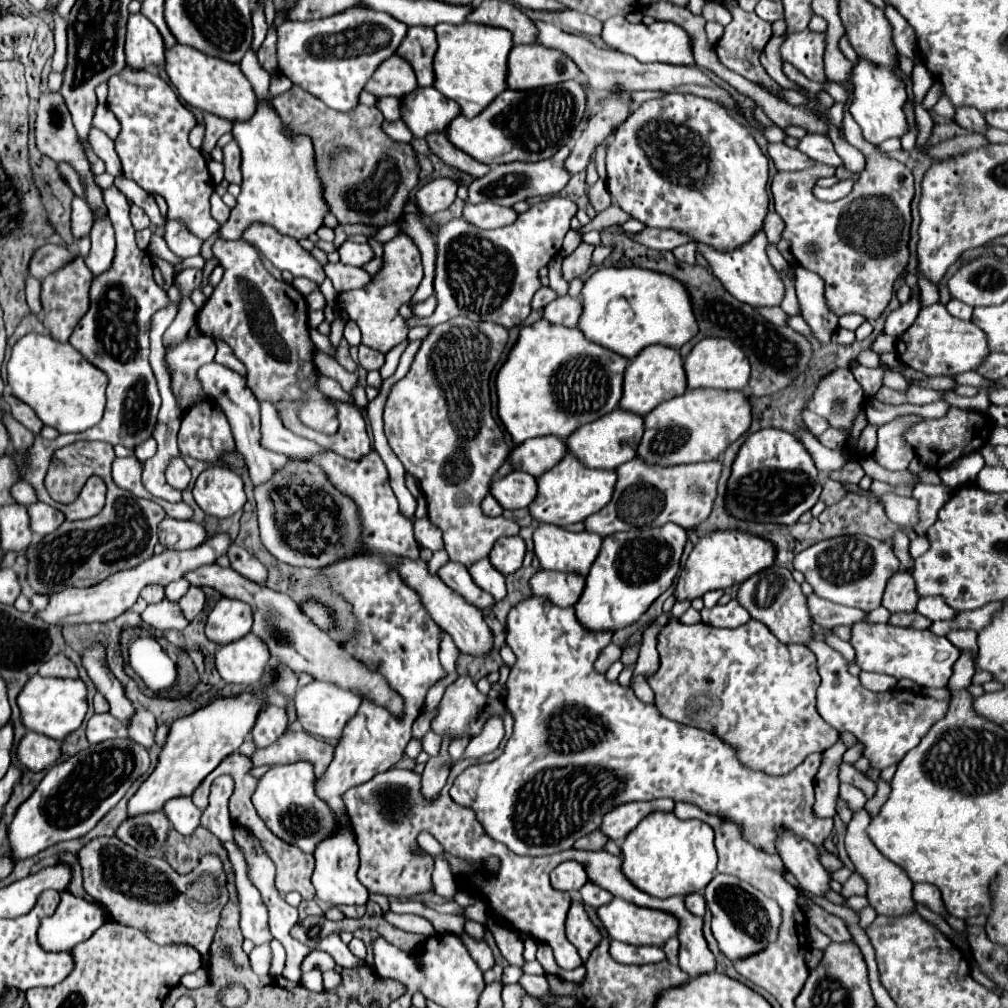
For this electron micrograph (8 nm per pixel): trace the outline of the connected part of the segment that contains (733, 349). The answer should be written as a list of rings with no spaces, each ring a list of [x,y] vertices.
[[[702,339],[694,345],[690,355],[684,361],[684,371],[688,377],[688,389],[726,389],[726,391],[742,391],[750,379],[750,363],[748,357],[738,349],[730,339]]]

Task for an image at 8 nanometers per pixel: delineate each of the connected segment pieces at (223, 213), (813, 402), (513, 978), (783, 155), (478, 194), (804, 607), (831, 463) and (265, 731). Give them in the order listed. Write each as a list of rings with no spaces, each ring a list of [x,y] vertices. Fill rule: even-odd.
[[[214,193],[212,195],[212,199],[210,199],[210,203],[212,203],[212,217],[222,225],[222,223],[226,223],[226,217],[230,215],[230,207],[218,197],[218,193]]]
[[[836,367],[816,383],[816,389],[808,401],[808,409],[814,411],[816,415],[826,417],[830,427],[842,429],[846,433],[846,445],[848,445],[854,419],[864,411],[866,401],[868,401],[868,395],[854,379],[852,371],[848,367]],[[836,399],[844,401],[842,415],[832,413],[832,403]]]
[[[508,965],[508,967],[504,967],[504,975],[502,975],[502,981],[504,981],[504,983],[518,983],[522,975],[524,975],[522,967],[516,967],[516,965]]]
[[[770,143],[768,155],[778,171],[802,171],[816,165],[816,161],[810,161],[810,157],[802,155],[800,149],[792,149],[786,143]]]
[[[550,159],[538,161],[538,163],[506,163],[492,167],[484,177],[474,179],[468,185],[468,203],[476,205],[480,201],[492,201],[498,205],[514,205],[518,201],[526,201],[536,195],[556,195],[566,183],[570,175],[560,165],[554,165]]]
[[[772,565],[766,571],[760,571],[746,579],[738,589],[738,603],[750,613],[752,619],[762,621],[782,643],[810,643],[814,641],[812,615],[808,611],[808,601],[800,589],[800,583],[794,581],[792,573],[786,567]]]
[[[802,427],[802,431],[798,431],[796,435],[802,441],[802,445],[806,447],[806,451],[812,455],[814,465],[818,467],[818,471],[836,471],[836,469],[842,469],[842,451],[840,449],[824,447],[818,441],[818,437],[814,437],[806,427]]]
[[[266,705],[256,719],[256,725],[252,729],[252,739],[258,747],[268,747],[274,743],[284,731],[286,731],[286,711],[276,705]]]

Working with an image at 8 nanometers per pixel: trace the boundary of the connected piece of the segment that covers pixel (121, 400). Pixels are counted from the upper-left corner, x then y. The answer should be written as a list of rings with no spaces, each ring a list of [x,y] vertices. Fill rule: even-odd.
[[[112,185],[110,189],[104,191],[104,201],[108,205],[108,217],[112,221],[112,227],[116,231],[116,257],[114,257],[114,265],[110,267],[110,273],[102,273],[102,277],[94,277],[92,281],[92,287],[90,287],[90,309],[88,313],[82,317],[82,321],[76,325],[72,337],[70,337],[70,345],[74,349],[78,349],[86,361],[90,361],[94,367],[98,367],[100,371],[104,371],[104,375],[108,377],[108,387],[106,387],[106,411],[104,411],[104,417],[98,425],[82,431],[82,433],[72,433],[72,435],[60,435],[52,441],[48,439],[42,439],[42,437],[36,437],[34,441],[34,447],[30,449],[30,465],[22,465],[22,459],[14,453],[12,457],[16,459],[18,467],[20,467],[20,473],[22,473],[22,479],[26,479],[38,493],[38,499],[52,505],[54,509],[60,509],[66,519],[70,521],[76,521],[76,519],[88,519],[96,513],[100,513],[105,505],[106,485],[104,481],[98,476],[91,476],[86,481],[78,499],[74,503],[68,503],[68,505],[62,505],[62,503],[56,503],[52,497],[48,497],[48,491],[44,487],[44,477],[46,477],[46,471],[48,471],[48,465],[50,465],[50,457],[54,455],[56,449],[72,443],[72,441],[80,441],[80,439],[86,439],[86,441],[106,441],[110,445],[124,445],[124,447],[136,447],[140,445],[142,441],[150,439],[154,429],[156,429],[156,415],[158,415],[158,409],[160,409],[160,393],[158,393],[158,387],[156,387],[156,379],[154,379],[154,373],[152,373],[152,367],[148,363],[148,329],[150,329],[150,317],[154,311],[158,311],[160,307],[168,305],[168,295],[162,287],[156,285],[154,277],[152,277],[152,259],[148,257],[146,251],[138,249],[136,241],[134,241],[134,227],[130,223],[130,203],[126,199],[124,193],[118,191],[116,185]]]

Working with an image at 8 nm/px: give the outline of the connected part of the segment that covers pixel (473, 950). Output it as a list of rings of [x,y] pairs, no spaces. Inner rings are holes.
[[[462,933],[462,939],[466,941],[466,947],[470,949],[470,955],[474,957],[474,961],[478,963],[478,967],[480,967],[482,973],[486,973],[488,969],[494,967],[494,957],[492,957],[492,951],[486,945],[486,941],[476,941],[476,939],[468,937],[466,933]]]

